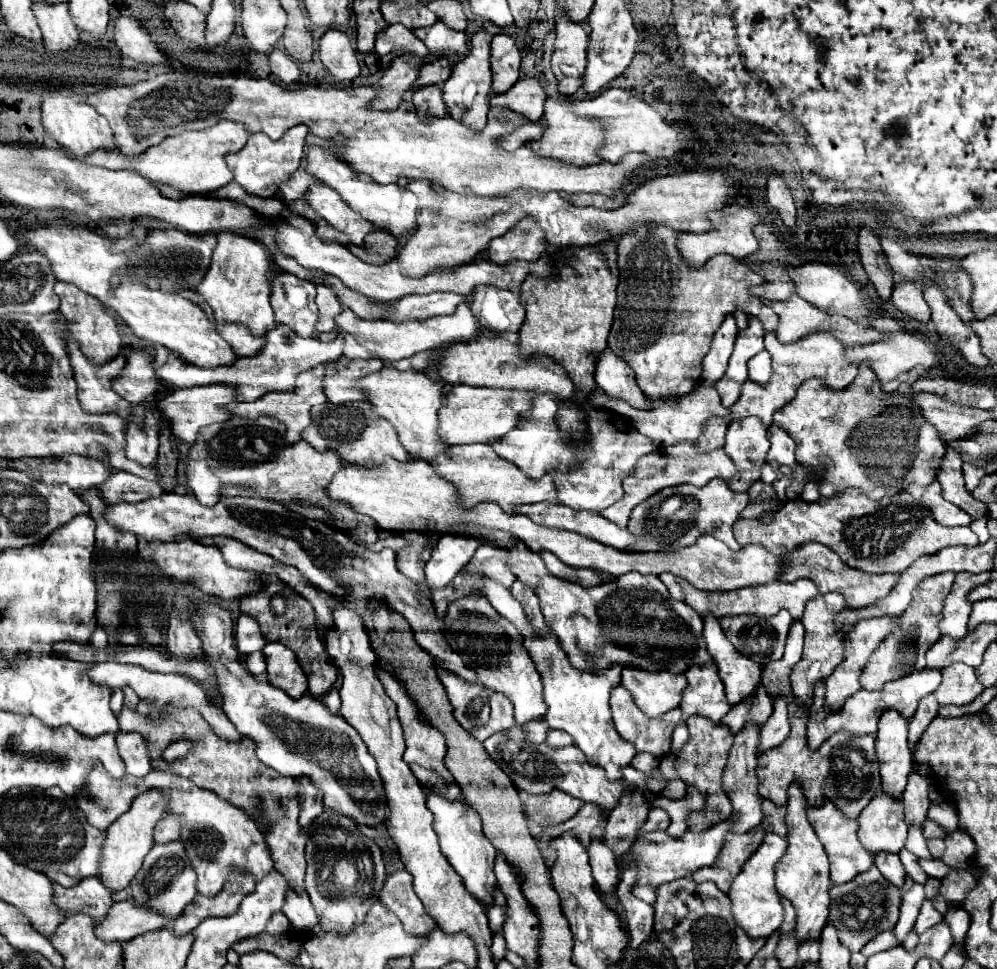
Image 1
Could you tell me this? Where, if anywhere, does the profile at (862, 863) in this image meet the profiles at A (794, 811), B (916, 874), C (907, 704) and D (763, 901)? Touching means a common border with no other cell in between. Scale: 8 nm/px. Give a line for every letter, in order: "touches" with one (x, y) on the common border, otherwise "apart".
A: touches (821, 844)
B: apart
C: apart
D: apart

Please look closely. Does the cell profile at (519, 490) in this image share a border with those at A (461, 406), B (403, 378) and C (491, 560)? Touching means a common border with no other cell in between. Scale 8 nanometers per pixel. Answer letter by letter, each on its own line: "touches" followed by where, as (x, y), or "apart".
A: touches (469, 443)
B: touches (441, 454)
C: apart

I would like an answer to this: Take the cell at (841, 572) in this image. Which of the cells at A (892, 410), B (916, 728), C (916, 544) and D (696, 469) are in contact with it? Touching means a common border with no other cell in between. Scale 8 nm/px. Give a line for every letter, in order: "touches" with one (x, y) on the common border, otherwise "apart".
A: apart
B: apart
C: touches (841, 559)
D: apart

